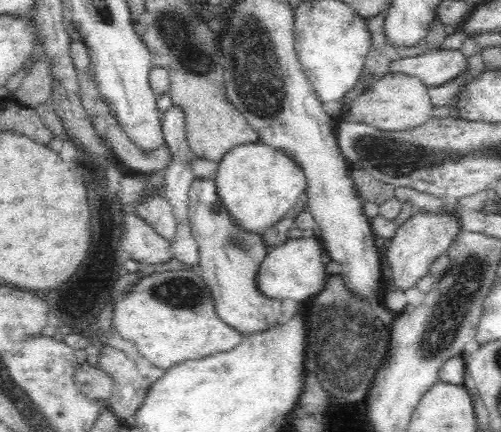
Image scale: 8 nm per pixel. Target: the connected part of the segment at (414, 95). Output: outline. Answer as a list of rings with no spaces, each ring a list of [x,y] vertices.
[[[386,73],[349,104],[348,119],[363,122],[381,131],[402,131],[422,126],[433,118],[428,87],[418,78],[403,73]]]

